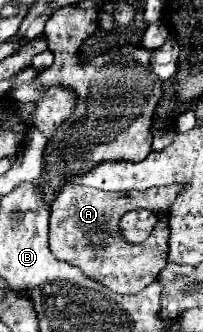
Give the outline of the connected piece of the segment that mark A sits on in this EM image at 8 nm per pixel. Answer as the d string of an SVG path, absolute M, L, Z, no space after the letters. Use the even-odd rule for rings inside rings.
M64 185L52 203L50 249L56 259L82 269L88 277L102 283L110 291L124 295L140 293L146 285L156 281L160 269L166 267L168 227L166 223L156 223L146 241L128 243L120 233L120 219L132 209L162 213L172 205L178 191L178 185L152 187L144 191L100 191L92 187Z

